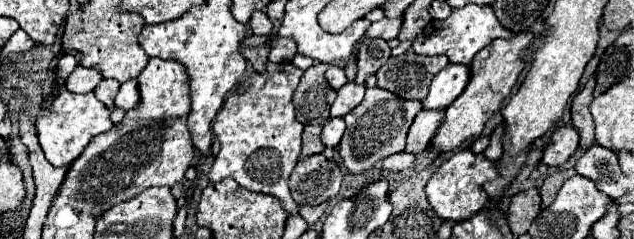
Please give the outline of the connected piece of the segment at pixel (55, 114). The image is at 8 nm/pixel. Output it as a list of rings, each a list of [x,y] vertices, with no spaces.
[[[70,54],[63,55],[59,58],[58,71],[59,81],[59,97],[53,101],[53,105],[47,111],[37,113],[37,135],[39,135],[39,145],[45,153],[45,157],[52,165],[69,165],[87,147],[87,143],[103,133],[109,131],[113,127],[111,119],[109,119],[109,109],[93,95],[93,93],[85,93],[85,95],[77,95],[67,91],[64,83],[69,74],[77,66],[77,60]]]

